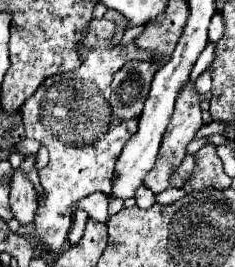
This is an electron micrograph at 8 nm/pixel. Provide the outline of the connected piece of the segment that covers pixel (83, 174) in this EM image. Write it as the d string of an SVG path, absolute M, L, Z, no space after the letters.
M93 19L87 35L81 41L81 67L73 75L51 75L37 87L37 91L21 105L23 127L29 139L41 141L49 149L49 163L39 171L43 187L39 195L39 209L33 219L35 237L47 251L59 251L73 225L73 205L101 191L111 195L113 169L125 143L137 133L137 119L117 121L113 117L107 95L111 91L113 75L133 59L153 59L152 54L131 43L129 47L109 49L115 25L107 19Z

